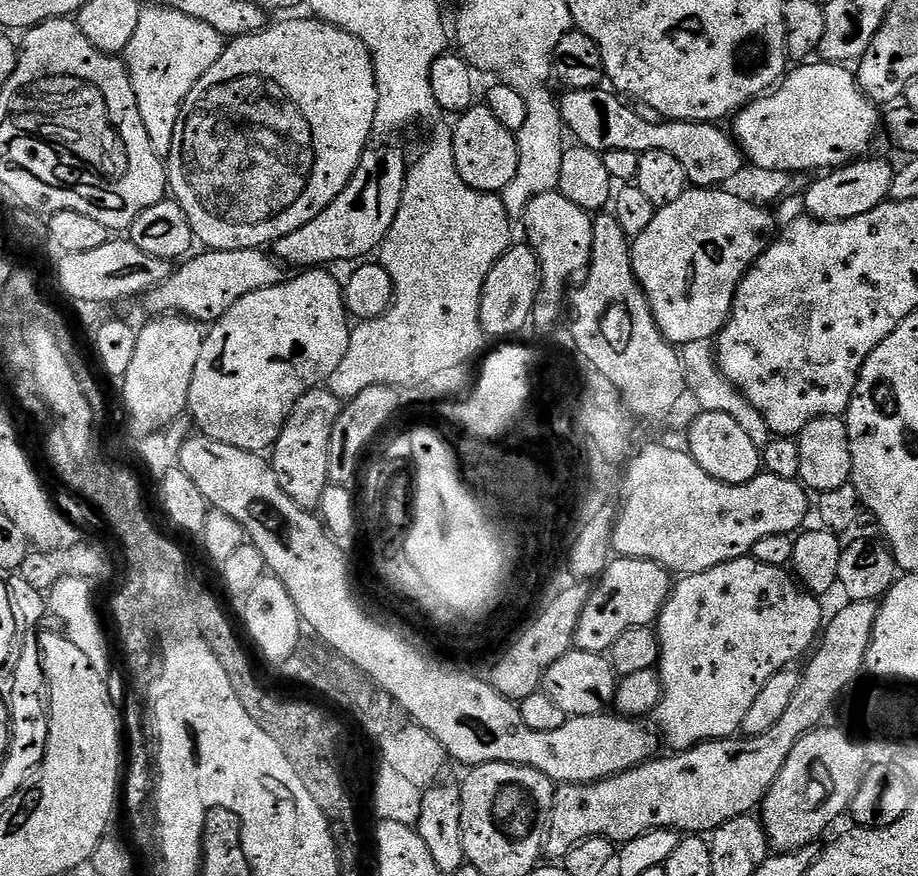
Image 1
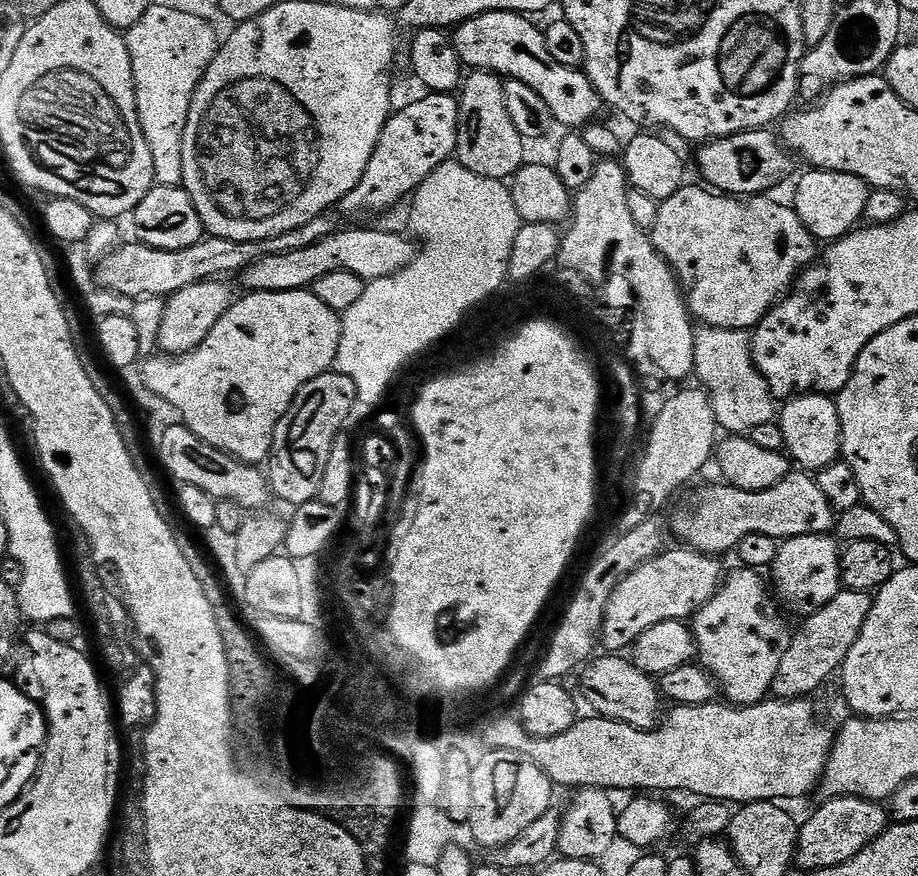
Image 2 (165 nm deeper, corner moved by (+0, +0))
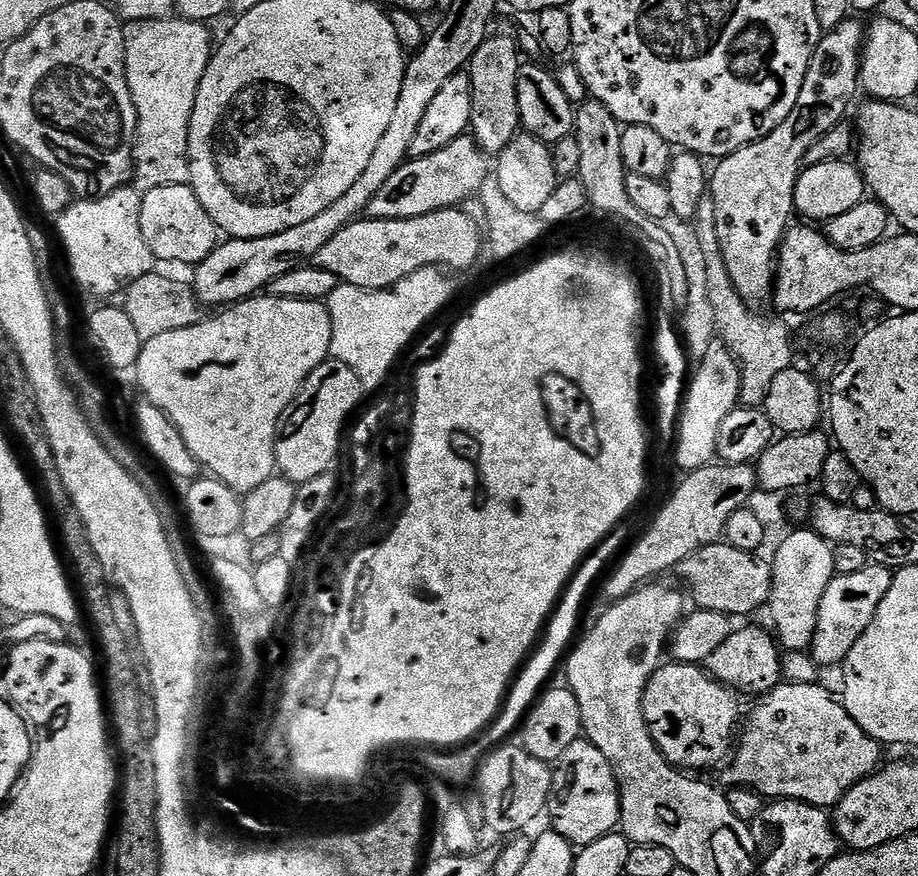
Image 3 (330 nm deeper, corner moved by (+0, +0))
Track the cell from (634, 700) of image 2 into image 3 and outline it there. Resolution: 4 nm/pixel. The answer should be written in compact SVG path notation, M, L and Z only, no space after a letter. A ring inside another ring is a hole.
M664 662L648 680L642 710L663 756L681 770L696 770L692 768L712 768L729 759L742 720L739 699L733 689L719 684L701 665Z

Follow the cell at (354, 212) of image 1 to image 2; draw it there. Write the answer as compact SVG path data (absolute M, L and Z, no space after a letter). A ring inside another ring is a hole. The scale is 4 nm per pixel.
M446 93L424 94L421 100L416 100L413 104L406 105L401 112L400 109L393 111L382 130L382 134L378 138L378 146L366 166L366 174L362 178L362 182L348 195L347 207L388 208L391 204L398 203L404 195L407 197L409 193L419 188L421 182L430 173L438 170L438 166L449 163L456 154L459 113L459 99L455 95L448 95Z

